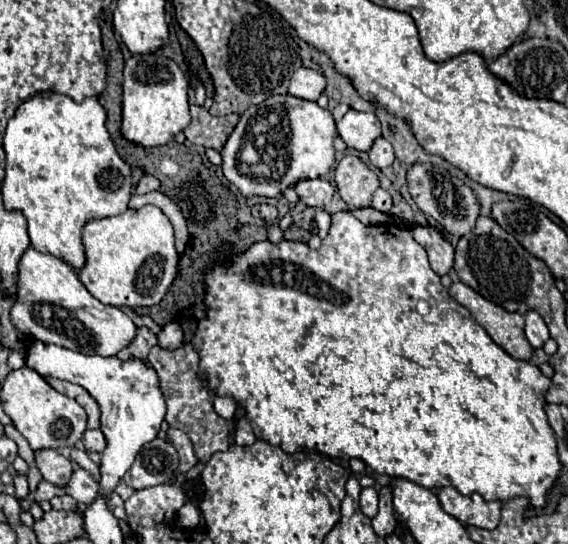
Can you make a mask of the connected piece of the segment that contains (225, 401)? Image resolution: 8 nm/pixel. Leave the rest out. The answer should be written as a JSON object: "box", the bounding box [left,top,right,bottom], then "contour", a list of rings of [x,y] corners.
{"box":[213,396,237,420],"contour":[[[215,396],[213,398],[213,404],[215,404],[215,412],[221,418],[225,418],[225,420],[231,420],[233,418],[233,414],[235,414],[237,408],[235,398],[231,398],[231,396]]]}

